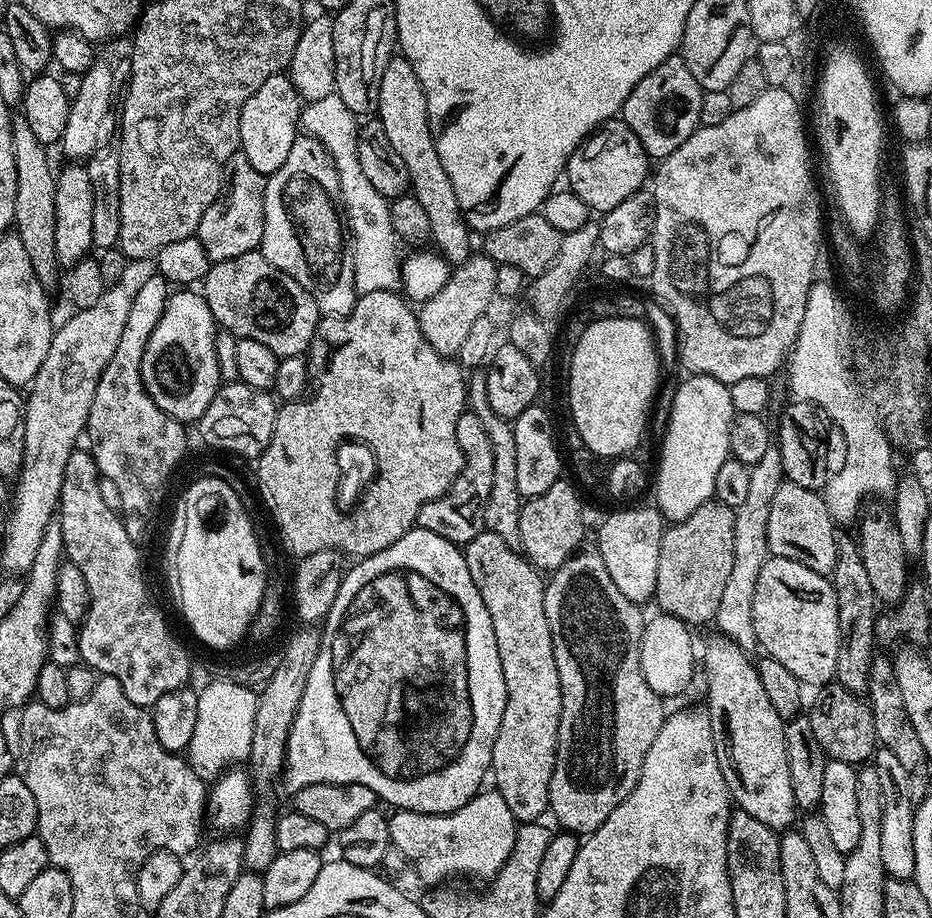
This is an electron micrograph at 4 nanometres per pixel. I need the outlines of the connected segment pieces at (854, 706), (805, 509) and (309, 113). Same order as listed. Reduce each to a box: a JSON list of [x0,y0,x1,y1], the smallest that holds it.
[[806,682,878,766],[766,482,837,576],[300,95,401,294]]

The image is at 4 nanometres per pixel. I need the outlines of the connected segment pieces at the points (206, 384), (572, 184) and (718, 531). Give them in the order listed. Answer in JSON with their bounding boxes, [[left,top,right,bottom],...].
[[140,290,222,422],[566,122,650,214],[654,498,734,626]]

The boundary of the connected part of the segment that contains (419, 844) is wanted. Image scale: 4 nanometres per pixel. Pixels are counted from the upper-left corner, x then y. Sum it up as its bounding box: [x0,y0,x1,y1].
[388,790,518,886]

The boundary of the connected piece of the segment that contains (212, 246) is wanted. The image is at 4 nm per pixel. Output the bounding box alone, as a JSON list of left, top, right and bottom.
[195,154,267,261]

